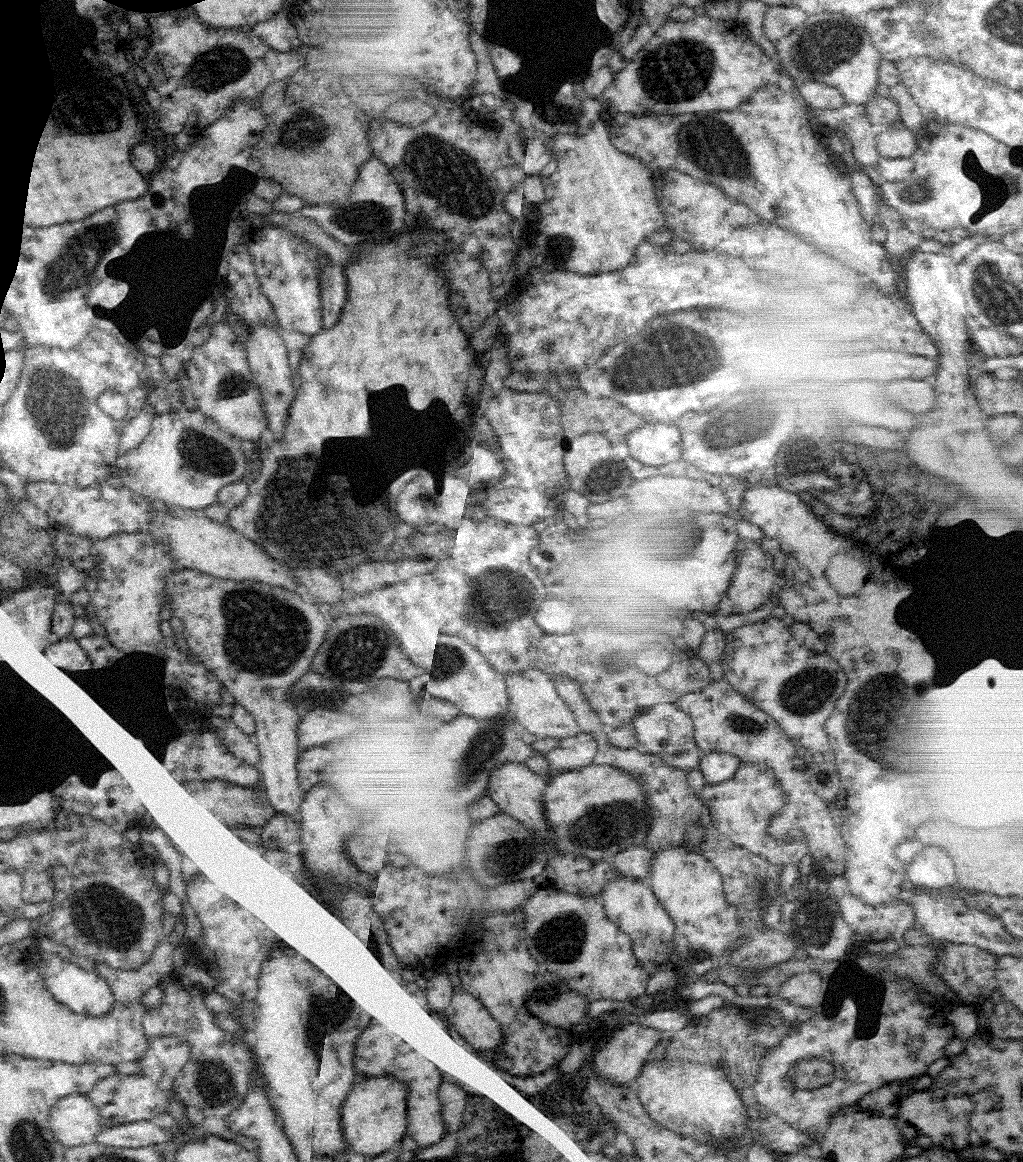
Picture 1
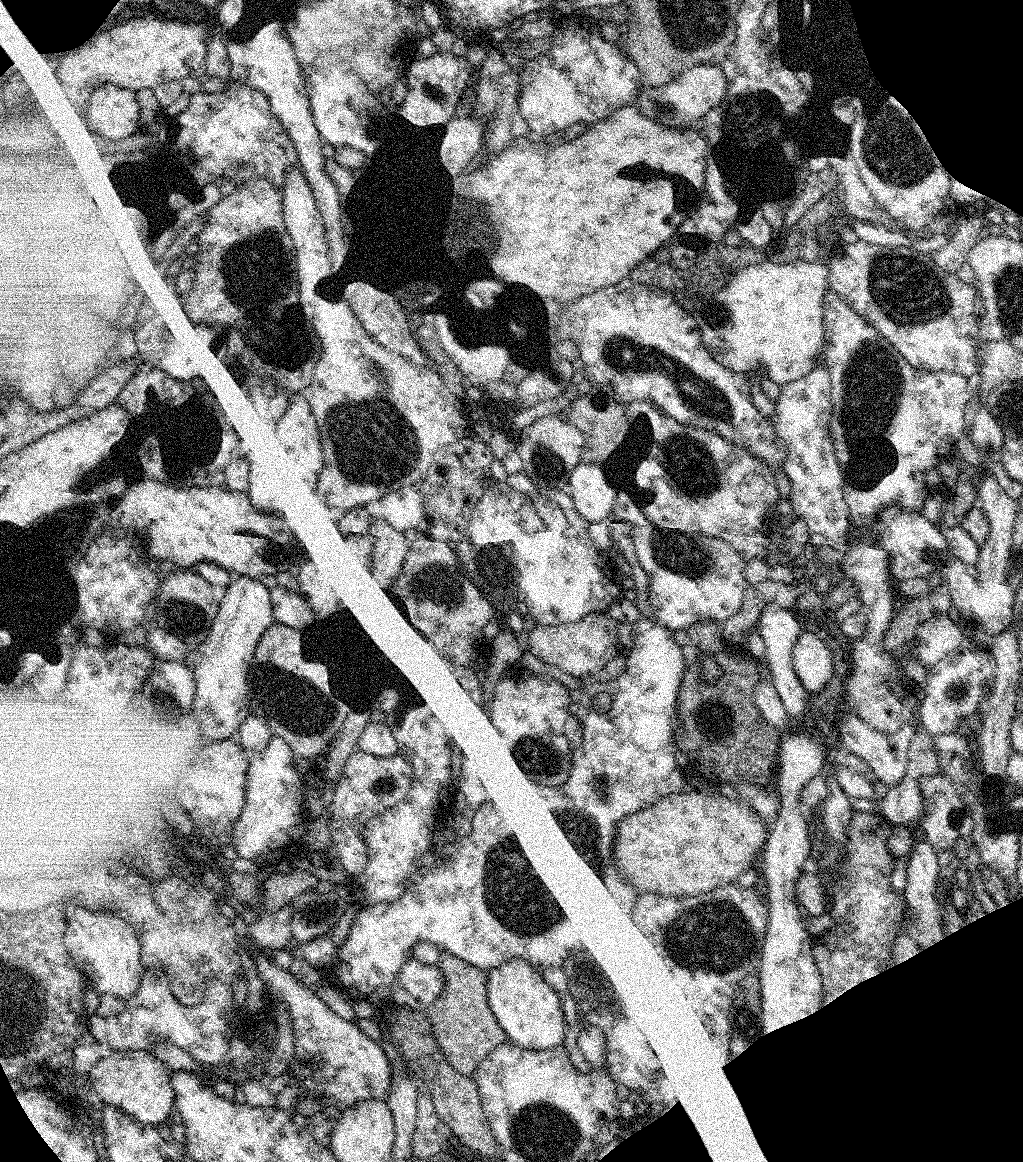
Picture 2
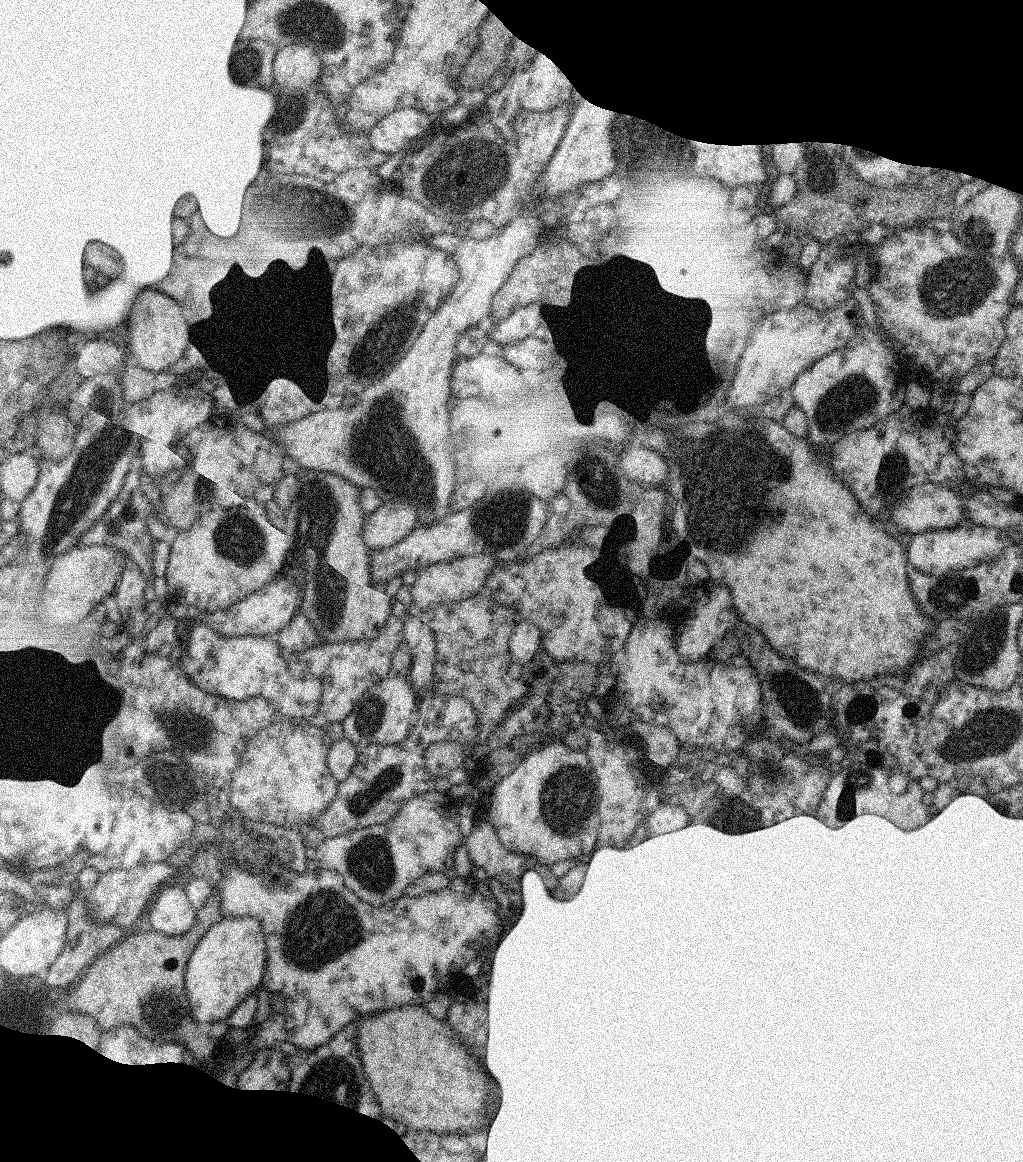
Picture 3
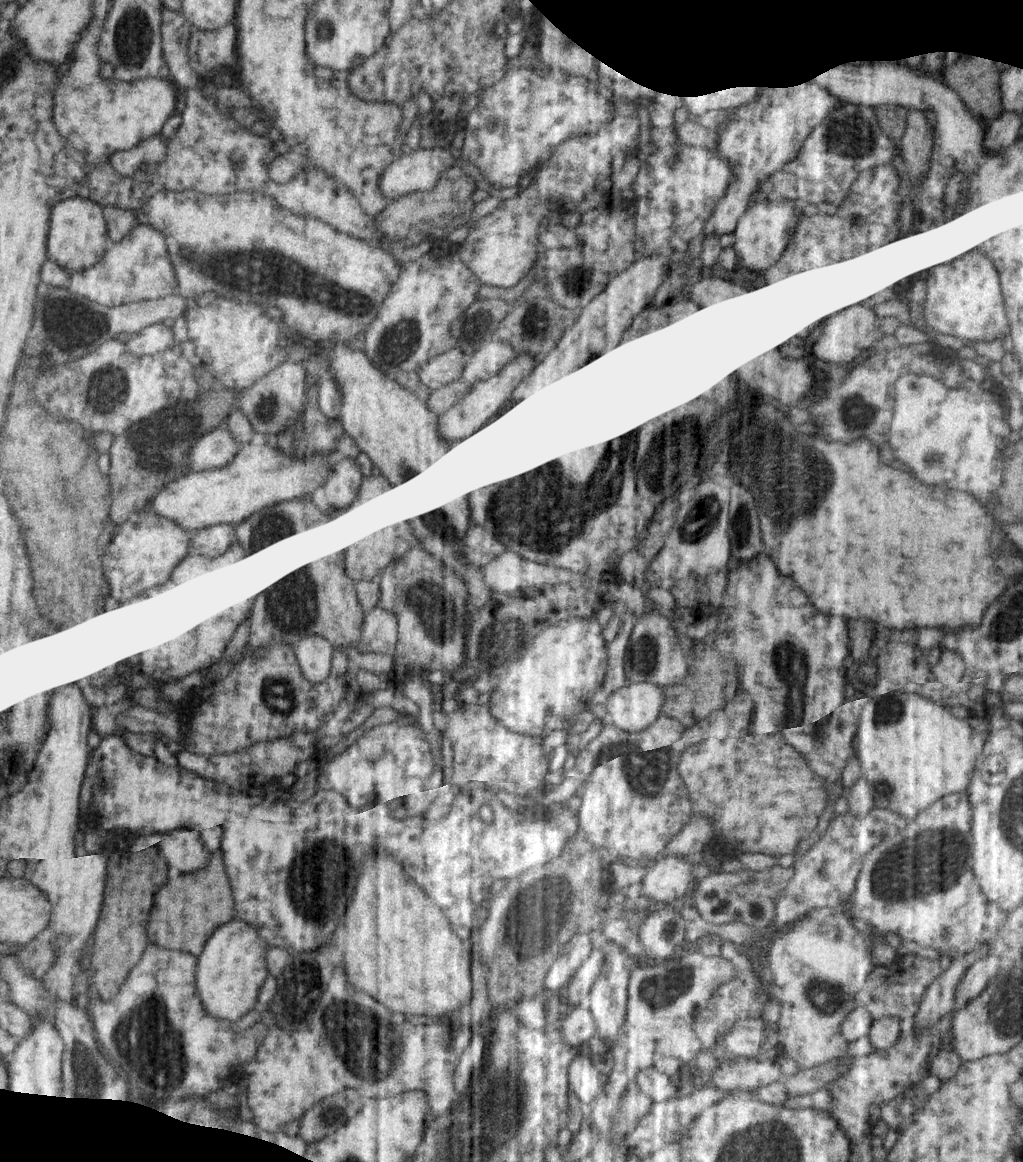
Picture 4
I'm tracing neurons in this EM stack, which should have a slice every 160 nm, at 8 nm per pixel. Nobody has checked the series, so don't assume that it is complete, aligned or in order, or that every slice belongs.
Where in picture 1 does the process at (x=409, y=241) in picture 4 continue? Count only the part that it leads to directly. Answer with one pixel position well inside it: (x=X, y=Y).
(x=222, y=803)

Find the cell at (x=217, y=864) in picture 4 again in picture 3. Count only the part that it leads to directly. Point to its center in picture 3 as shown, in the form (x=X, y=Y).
(x=139, y=984)

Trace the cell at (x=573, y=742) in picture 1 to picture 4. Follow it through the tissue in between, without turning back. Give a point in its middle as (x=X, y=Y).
(x=340, y=488)

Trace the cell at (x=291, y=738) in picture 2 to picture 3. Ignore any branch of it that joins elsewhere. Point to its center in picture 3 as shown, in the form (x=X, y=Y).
(x=348, y=591)

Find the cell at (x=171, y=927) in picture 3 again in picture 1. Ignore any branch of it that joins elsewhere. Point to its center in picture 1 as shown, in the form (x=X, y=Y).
(x=933, y=869)

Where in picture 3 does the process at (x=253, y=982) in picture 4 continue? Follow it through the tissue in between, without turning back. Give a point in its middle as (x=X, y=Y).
(x=227, y=965)

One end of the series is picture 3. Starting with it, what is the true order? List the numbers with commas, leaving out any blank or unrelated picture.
3, 1, 2, 4

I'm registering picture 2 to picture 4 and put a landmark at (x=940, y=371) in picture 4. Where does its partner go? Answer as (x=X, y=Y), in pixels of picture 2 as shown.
(x=512, y=50)

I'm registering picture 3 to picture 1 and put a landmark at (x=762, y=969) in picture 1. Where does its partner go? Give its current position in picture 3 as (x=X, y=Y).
(x=135, y=705)

